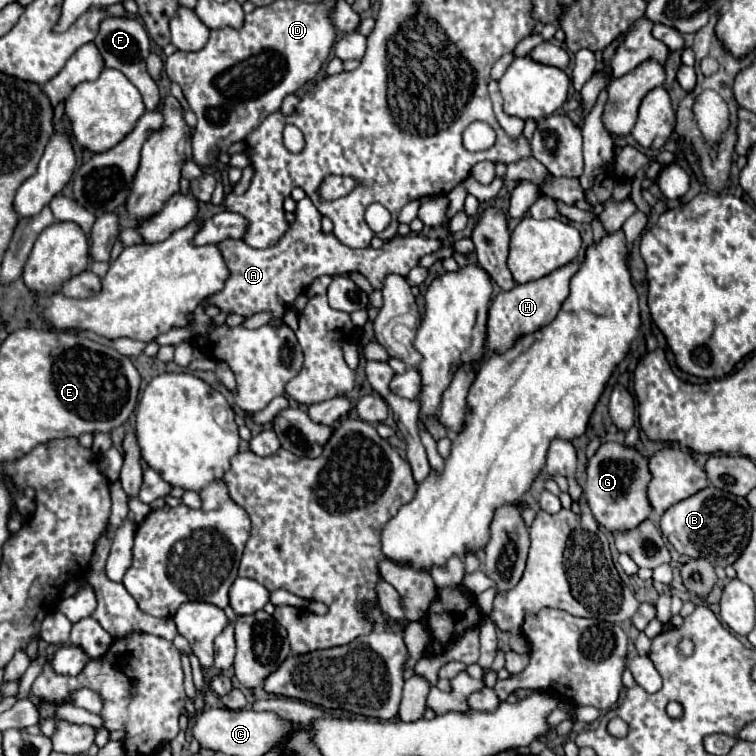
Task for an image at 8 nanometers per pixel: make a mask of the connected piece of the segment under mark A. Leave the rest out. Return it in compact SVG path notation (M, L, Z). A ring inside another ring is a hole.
M304 198L296 204L294 222L290 222L290 228L284 232L284 236L270 248L254 250L246 246L242 240L226 240L220 242L220 254L224 256L224 262L230 270L230 276L226 278L226 284L220 292L208 296L202 306L216 306L224 314L238 314L238 316L254 316L258 312L270 312L272 318L280 320L288 306L322 274L346 274L352 270L362 272L372 288L382 288L382 280L388 272L406 276L410 268L418 264L418 260L426 254L436 252L440 246L440 238L426 238L422 234L408 234L408 236L394 236L390 242L384 242L382 248L360 248L354 250L342 242L334 234L324 234L320 228L322 214L316 210L316 206L310 202L310 198Z

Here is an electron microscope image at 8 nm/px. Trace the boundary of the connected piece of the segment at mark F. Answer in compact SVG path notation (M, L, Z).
M106 16L100 22L98 34L92 40L96 44L96 48L100 50L100 56L104 60L106 68L116 68L120 70L142 94L146 110L156 110L160 106L160 96L158 96L158 86L156 82L150 78L148 70L146 70L146 58L150 54L150 38L148 32L144 30L144 26L132 18L114 18L114 16Z

